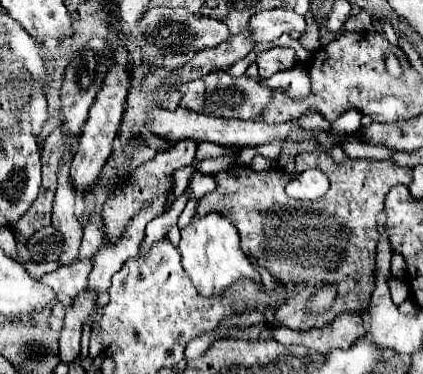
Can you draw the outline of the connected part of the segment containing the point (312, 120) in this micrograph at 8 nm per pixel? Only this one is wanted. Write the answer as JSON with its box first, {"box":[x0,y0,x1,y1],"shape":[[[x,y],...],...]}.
{"box":[296,111,332,131],"shape":[[[310,111],[310,115],[304,115],[296,123],[302,129],[324,129],[324,131],[330,131],[332,126],[332,122],[322,119],[322,115],[318,115],[316,111]]]}

